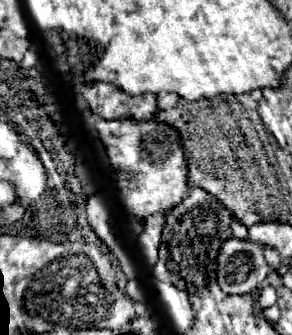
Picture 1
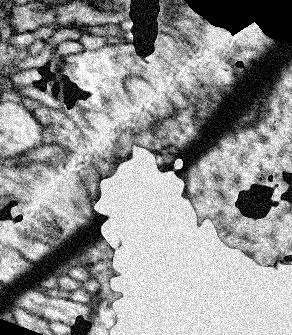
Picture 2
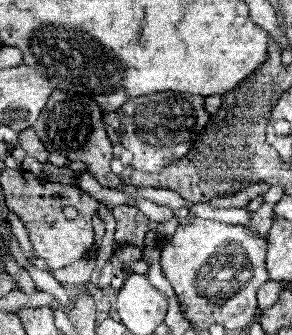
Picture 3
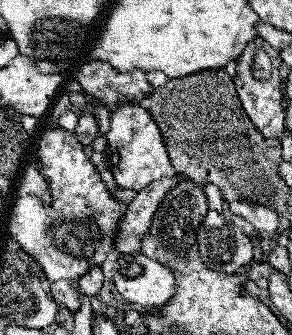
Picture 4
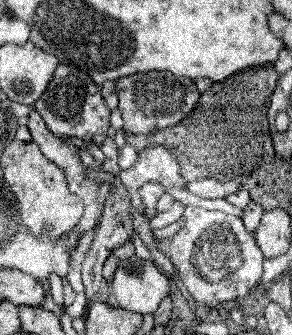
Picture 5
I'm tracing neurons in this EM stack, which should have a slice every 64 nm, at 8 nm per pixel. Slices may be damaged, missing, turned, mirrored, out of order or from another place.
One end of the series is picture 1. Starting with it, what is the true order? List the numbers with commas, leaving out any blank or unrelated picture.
1, 4, 5, 3, 2

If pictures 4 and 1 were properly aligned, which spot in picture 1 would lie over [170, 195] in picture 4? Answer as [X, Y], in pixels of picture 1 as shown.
[180, 216]

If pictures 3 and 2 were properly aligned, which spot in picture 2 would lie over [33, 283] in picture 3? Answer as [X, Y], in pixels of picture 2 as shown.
[56, 30]

